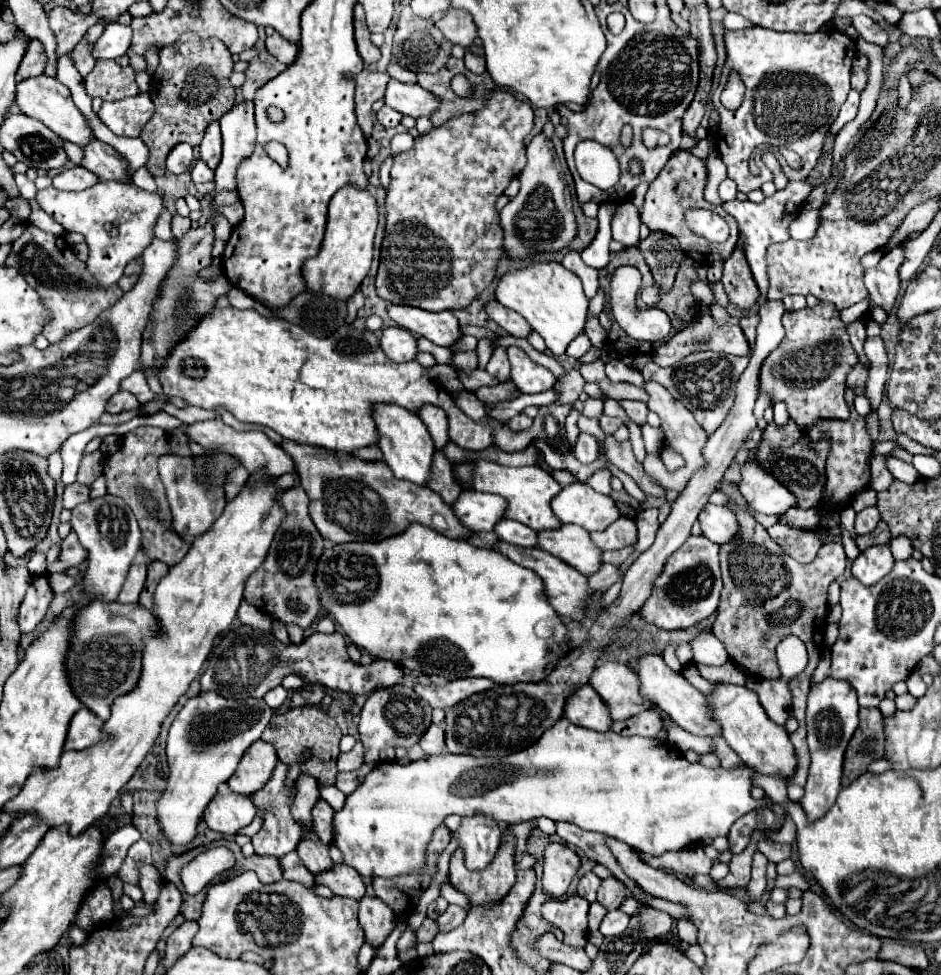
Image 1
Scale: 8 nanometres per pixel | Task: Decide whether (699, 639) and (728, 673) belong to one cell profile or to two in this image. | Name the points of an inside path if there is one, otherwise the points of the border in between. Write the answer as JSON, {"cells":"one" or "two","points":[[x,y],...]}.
{"cells":"two","points":[[693,659],[696,662],[699,662],[700,664],[715,667],[726,665],[729,661],[731,661]]}

